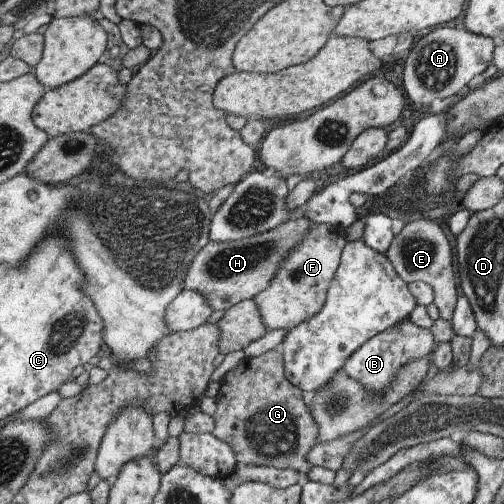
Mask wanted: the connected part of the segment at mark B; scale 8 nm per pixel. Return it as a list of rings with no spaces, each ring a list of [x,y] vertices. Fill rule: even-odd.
[[[408,317],[362,344],[349,356],[343,368],[353,379],[360,381],[364,386],[368,385],[371,393],[381,395],[381,390],[391,383],[395,373],[402,365],[413,359],[427,358],[433,346],[434,340],[431,331],[419,328]]]

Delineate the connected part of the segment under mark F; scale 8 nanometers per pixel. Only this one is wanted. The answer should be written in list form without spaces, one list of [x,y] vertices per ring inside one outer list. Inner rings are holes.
[[[312,223],[309,226],[301,243],[297,243],[281,261],[269,286],[252,298],[268,331],[291,330],[321,310],[347,244],[346,234],[344,227],[336,225]]]

